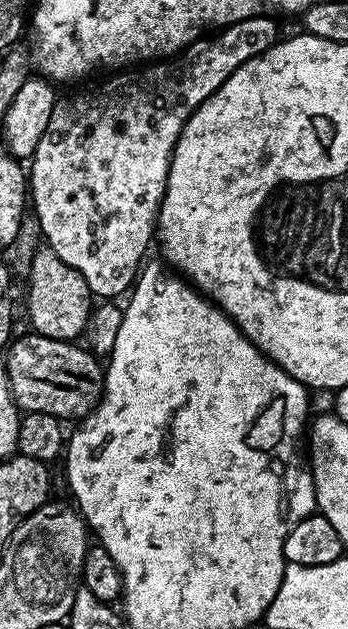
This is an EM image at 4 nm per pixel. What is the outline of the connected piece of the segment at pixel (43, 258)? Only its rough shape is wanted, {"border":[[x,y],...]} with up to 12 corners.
{"border":[[46,245],[33,253],[28,319],[42,337],[79,340],[92,290]]}

